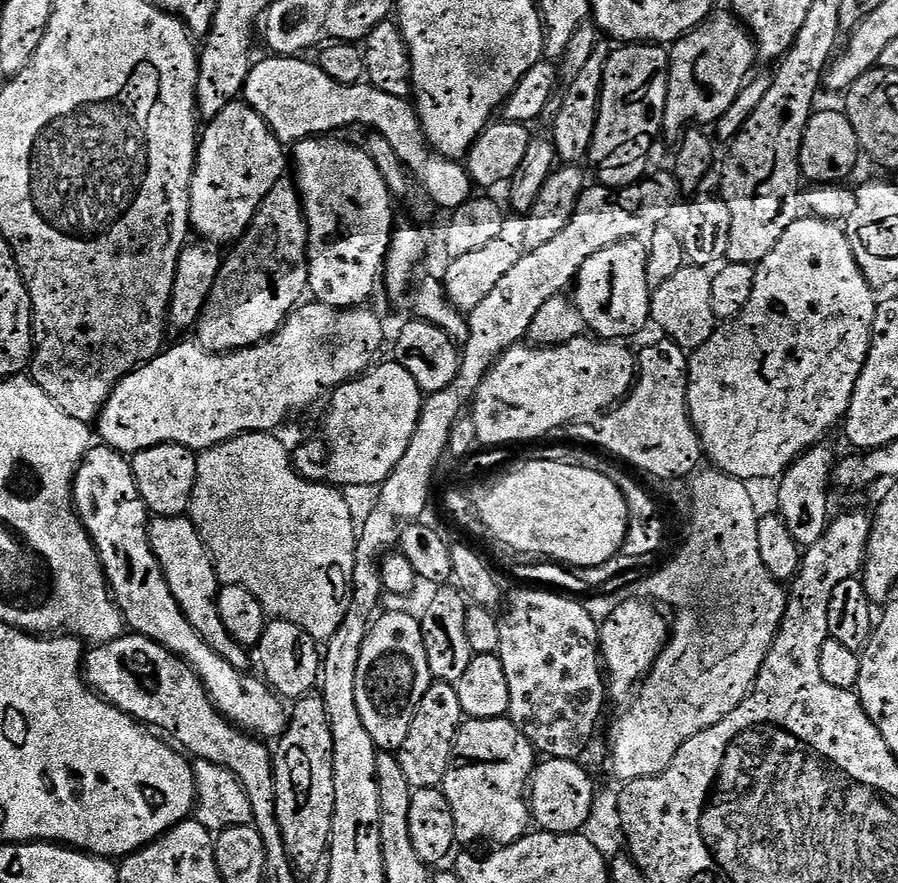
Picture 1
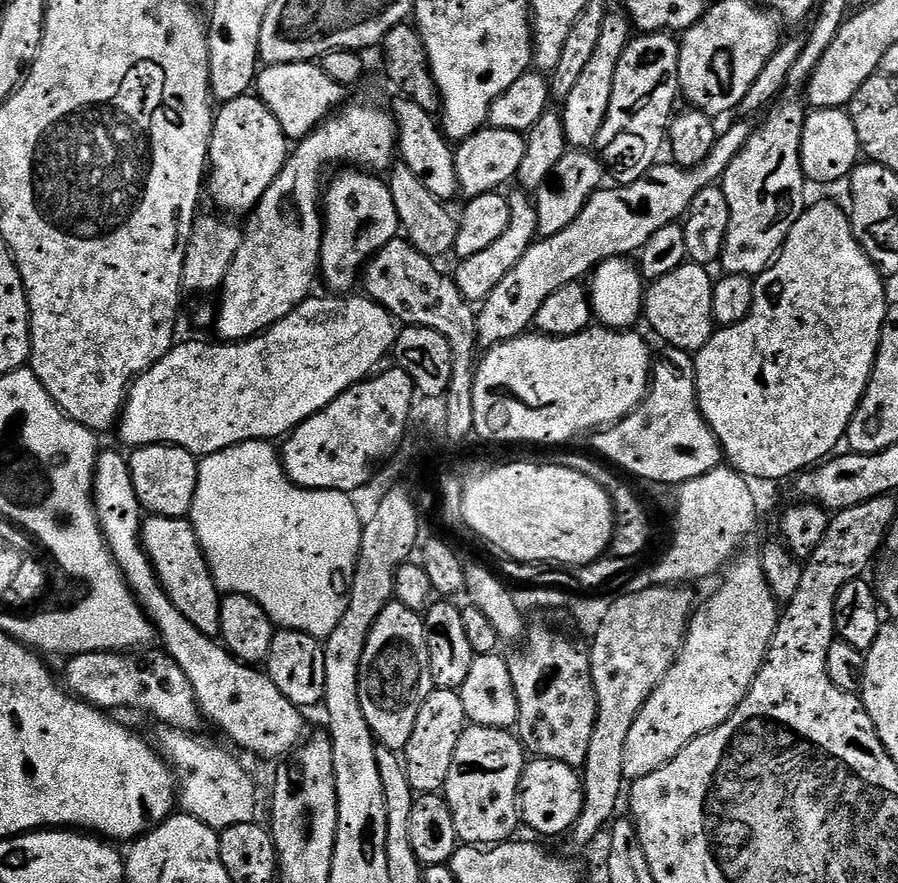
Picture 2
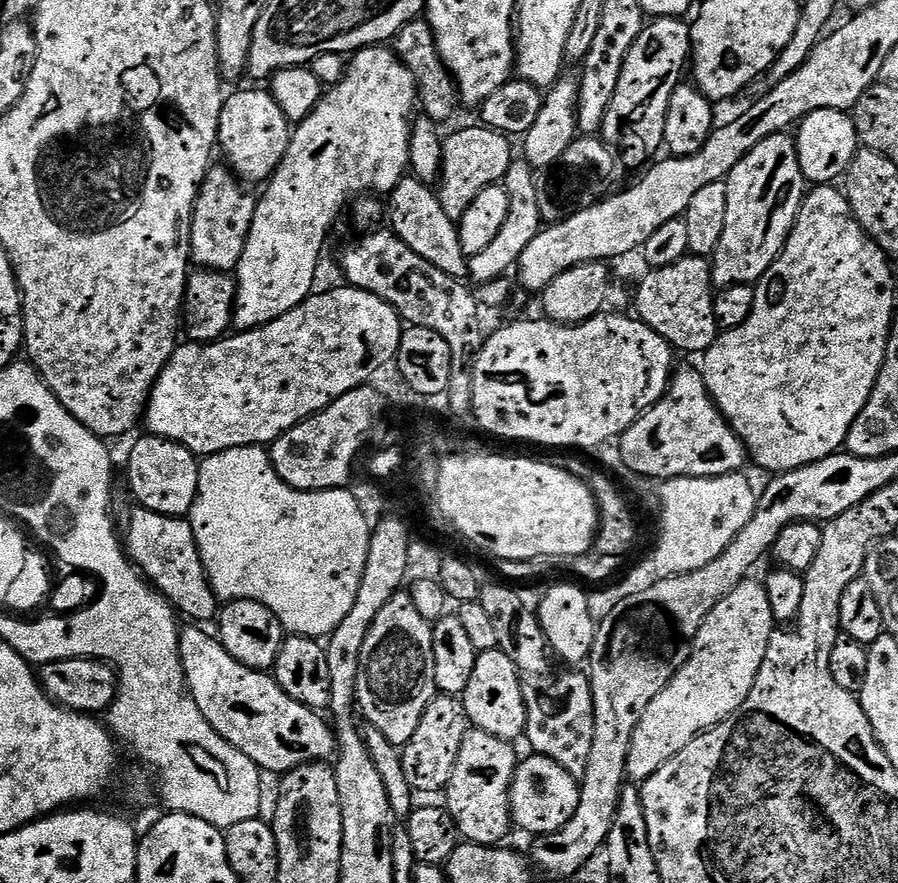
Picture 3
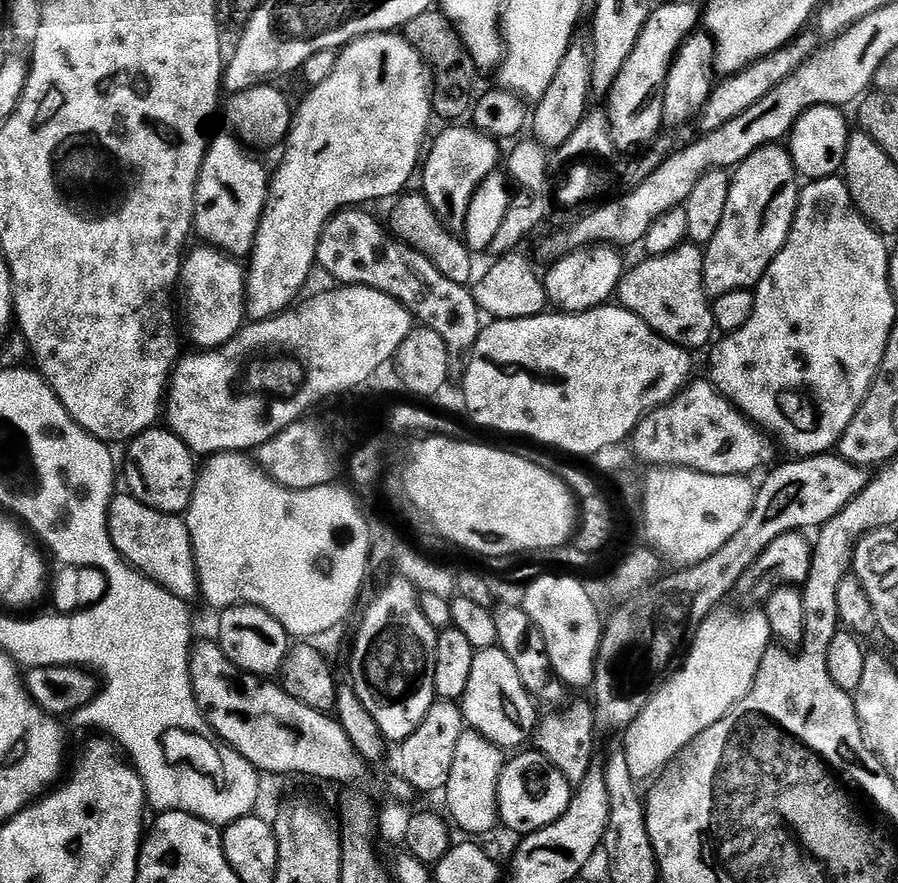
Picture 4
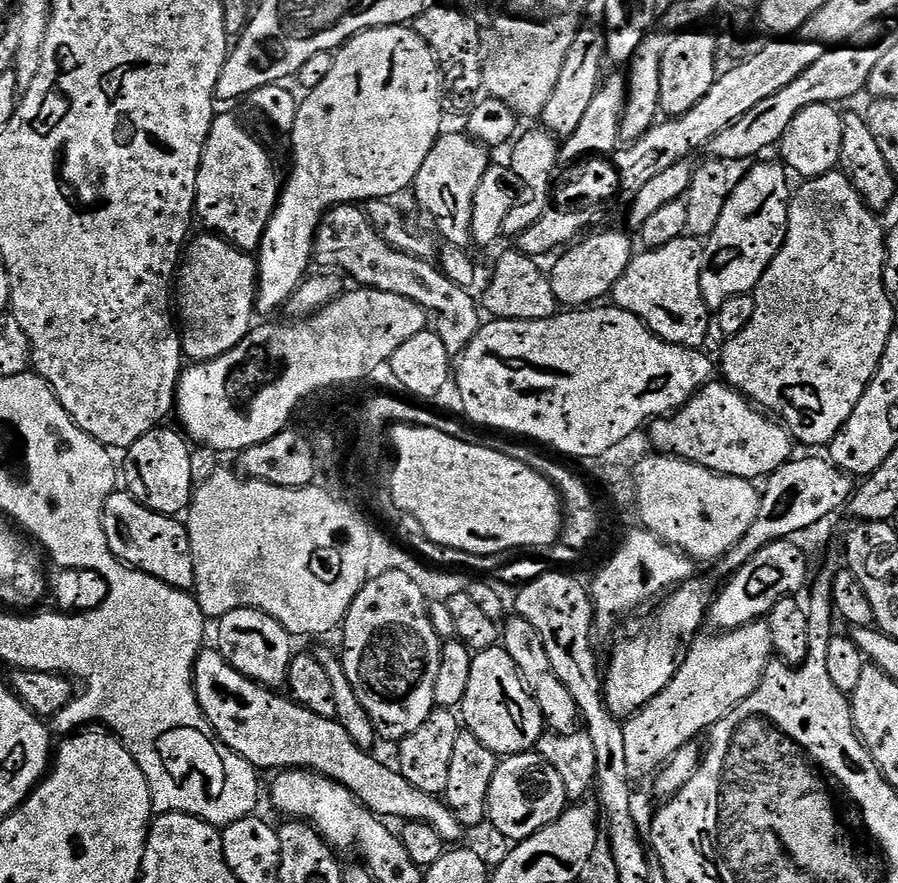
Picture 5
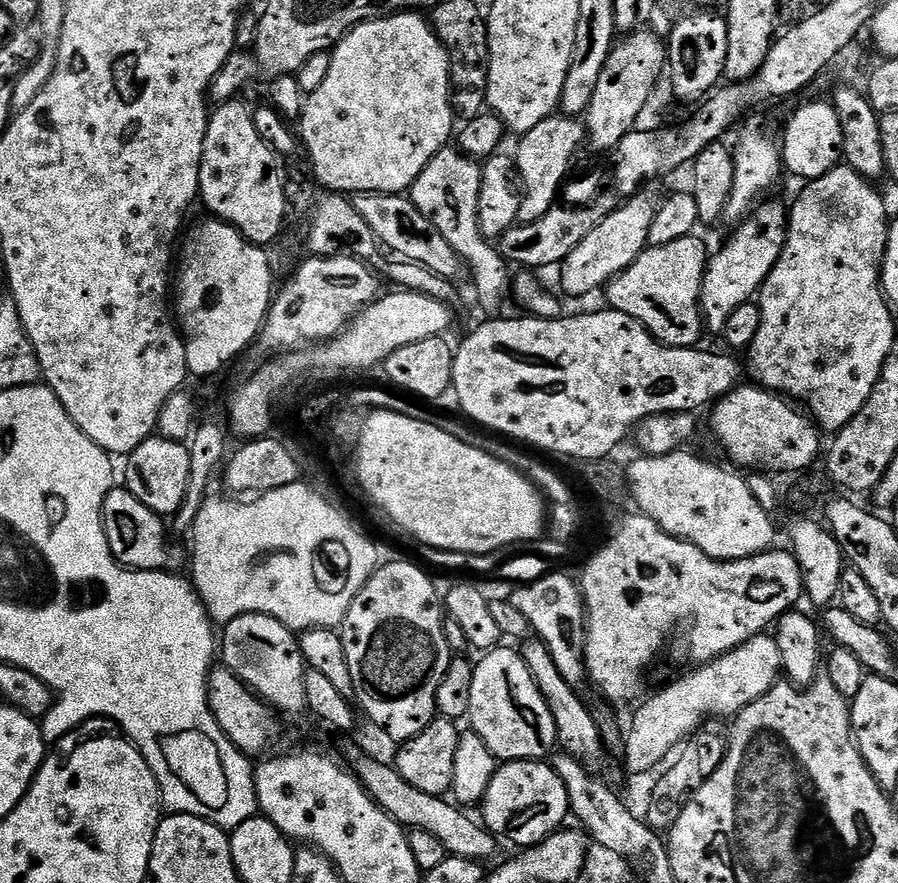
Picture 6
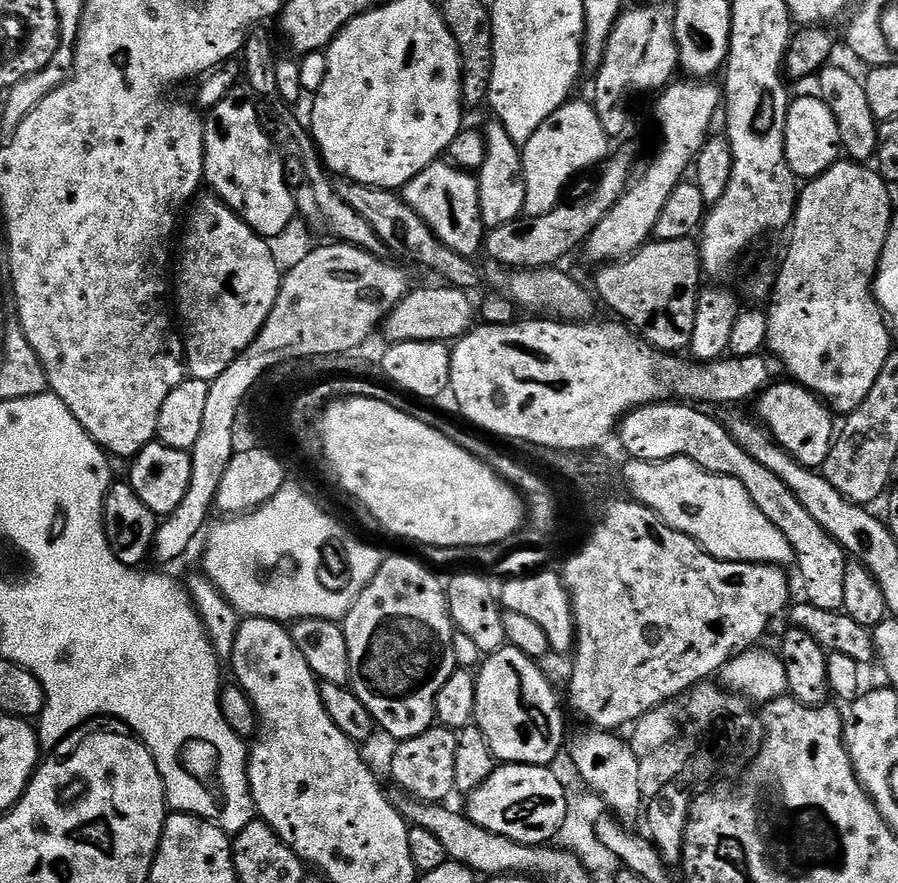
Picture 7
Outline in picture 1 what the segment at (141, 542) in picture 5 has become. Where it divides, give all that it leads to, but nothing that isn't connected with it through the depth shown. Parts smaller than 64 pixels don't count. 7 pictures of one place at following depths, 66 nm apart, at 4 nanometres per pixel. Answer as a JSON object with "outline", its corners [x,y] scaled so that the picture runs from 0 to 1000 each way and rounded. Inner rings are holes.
{"outline":[[[208,583],[179,584],[166,592],[165,610],[169,613],[169,622],[183,647],[189,673],[194,673],[203,695],[207,695],[207,704],[212,704],[219,718],[243,742],[252,745],[256,754],[275,758],[277,735],[257,720],[252,713],[252,704],[247,704],[247,695],[243,695],[243,673],[247,665],[245,651],[241,648],[241,635],[236,633],[236,626],[218,595]]]}

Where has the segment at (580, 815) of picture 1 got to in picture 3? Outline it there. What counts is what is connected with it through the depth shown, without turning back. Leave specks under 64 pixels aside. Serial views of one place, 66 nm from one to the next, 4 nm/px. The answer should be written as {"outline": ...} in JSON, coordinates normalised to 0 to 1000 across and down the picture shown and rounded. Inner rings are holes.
{"outline":[[[588,854],[575,867],[570,882],[570,928],[576,939],[592,942],[597,947],[608,947],[611,942],[620,942],[644,917],[646,907],[646,888],[643,880],[637,879],[621,863],[607,856]]]}

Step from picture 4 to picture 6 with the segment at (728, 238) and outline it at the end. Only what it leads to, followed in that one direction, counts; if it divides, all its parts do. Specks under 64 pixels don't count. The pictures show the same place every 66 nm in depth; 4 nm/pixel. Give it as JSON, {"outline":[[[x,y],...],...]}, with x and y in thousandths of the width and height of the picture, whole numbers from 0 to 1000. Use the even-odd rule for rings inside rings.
{"outline":[[[855,230],[839,236],[818,255],[816,263],[820,264],[798,285],[796,282],[792,287],[780,330],[780,351],[790,377],[805,377],[808,365],[813,365],[813,356],[845,332],[852,315],[871,288],[878,268],[879,237],[874,232],[872,236],[869,231]]]}

